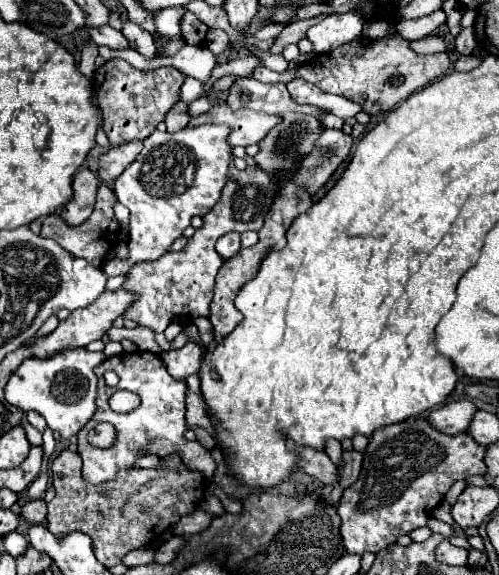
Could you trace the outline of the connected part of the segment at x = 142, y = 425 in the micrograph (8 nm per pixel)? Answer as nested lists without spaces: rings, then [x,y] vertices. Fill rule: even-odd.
[[[130,352],[130,354],[112,356],[112,358],[106,358],[100,366],[96,366],[96,376],[100,380],[98,382],[98,396],[96,396],[96,414],[78,432],[78,454],[80,454],[82,462],[84,462],[82,476],[86,478],[86,482],[90,482],[90,484],[106,482],[106,480],[114,478],[118,470],[132,468],[138,456],[142,456],[146,452],[152,452],[152,454],[158,452],[162,444],[164,444],[164,456],[180,454],[186,466],[190,466],[194,470],[200,470],[206,480],[212,480],[214,470],[216,470],[216,462],[212,458],[212,452],[208,452],[198,442],[188,442],[184,438],[184,432],[188,430],[186,428],[186,420],[184,420],[184,412],[186,412],[186,382],[174,380],[168,374],[168,370],[166,370],[166,366],[164,366],[160,356],[150,354],[150,352],[140,352],[140,354]],[[108,370],[116,372],[118,378],[120,378],[116,388],[108,388],[104,384],[102,374],[108,372]],[[116,390],[130,390],[130,392],[138,394],[140,396],[140,406],[134,408],[132,412],[116,414],[108,406],[108,398]],[[100,422],[108,422],[108,424],[112,424],[116,428],[116,442],[106,450],[96,448],[86,440],[88,432]]]

